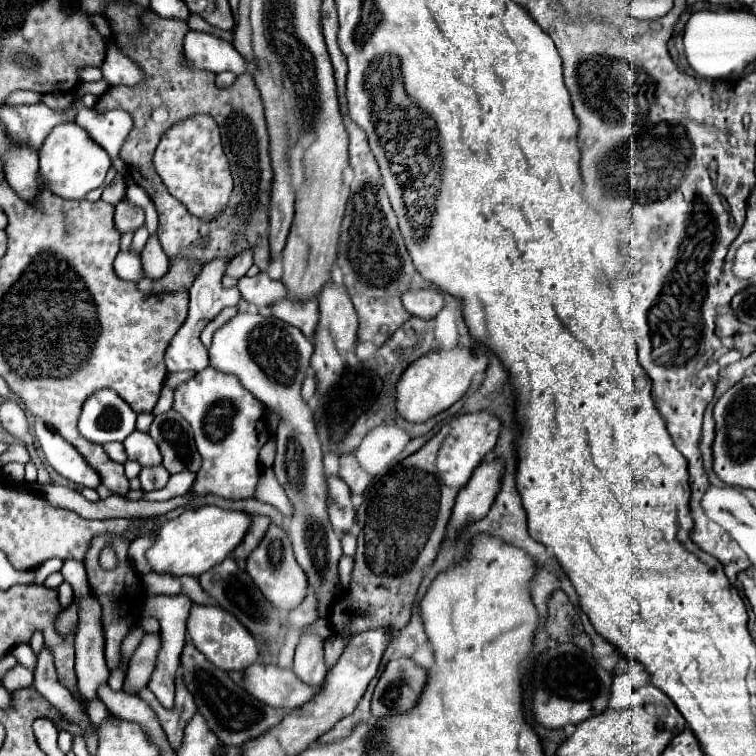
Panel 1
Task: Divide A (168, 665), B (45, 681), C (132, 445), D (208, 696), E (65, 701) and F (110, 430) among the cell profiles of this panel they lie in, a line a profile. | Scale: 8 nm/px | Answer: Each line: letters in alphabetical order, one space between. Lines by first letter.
A
B E
C
D
F

